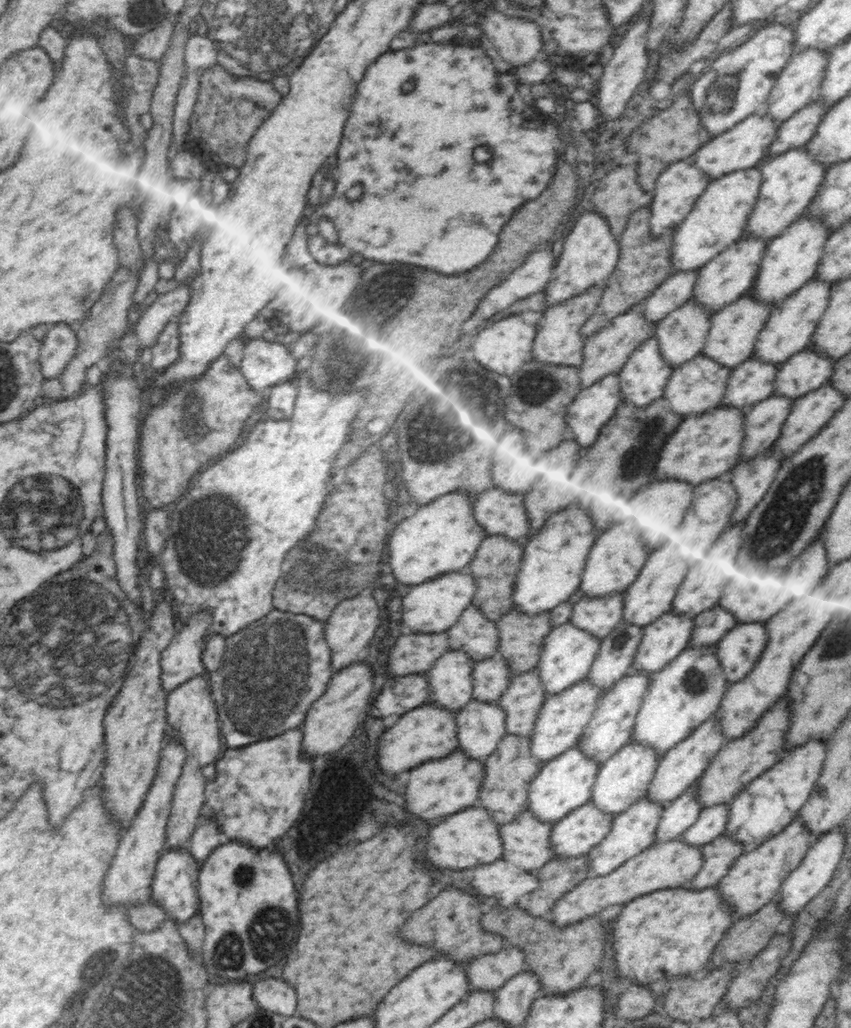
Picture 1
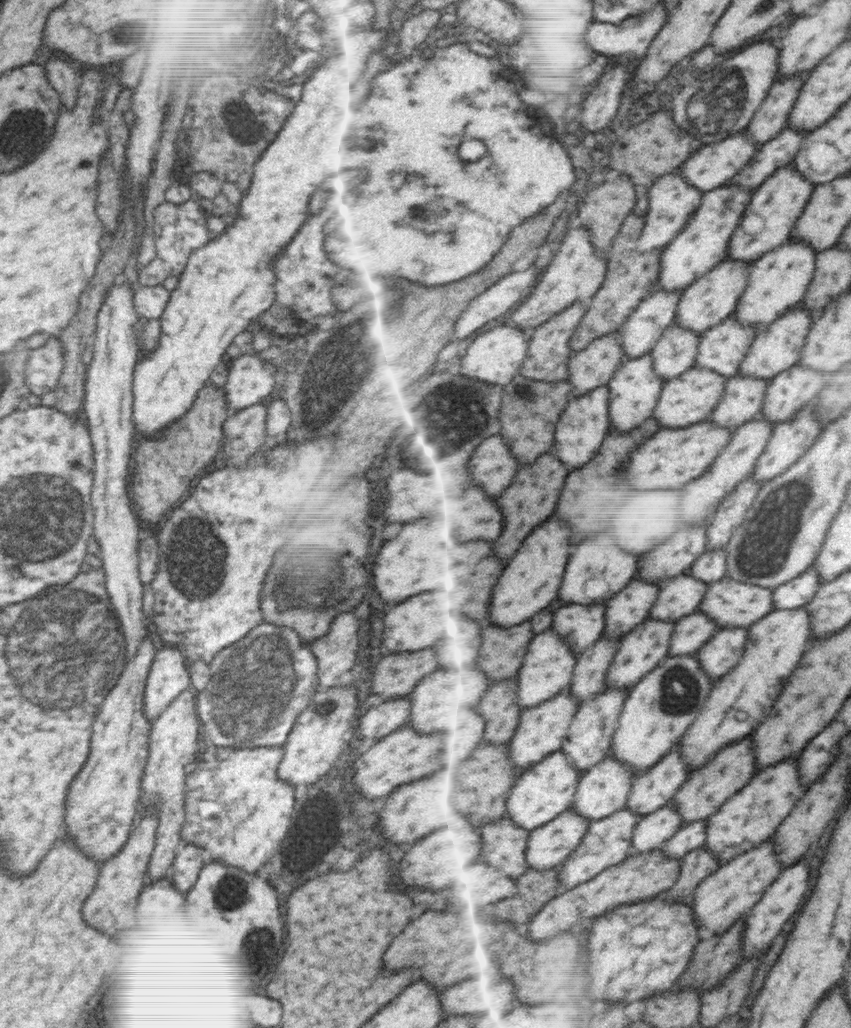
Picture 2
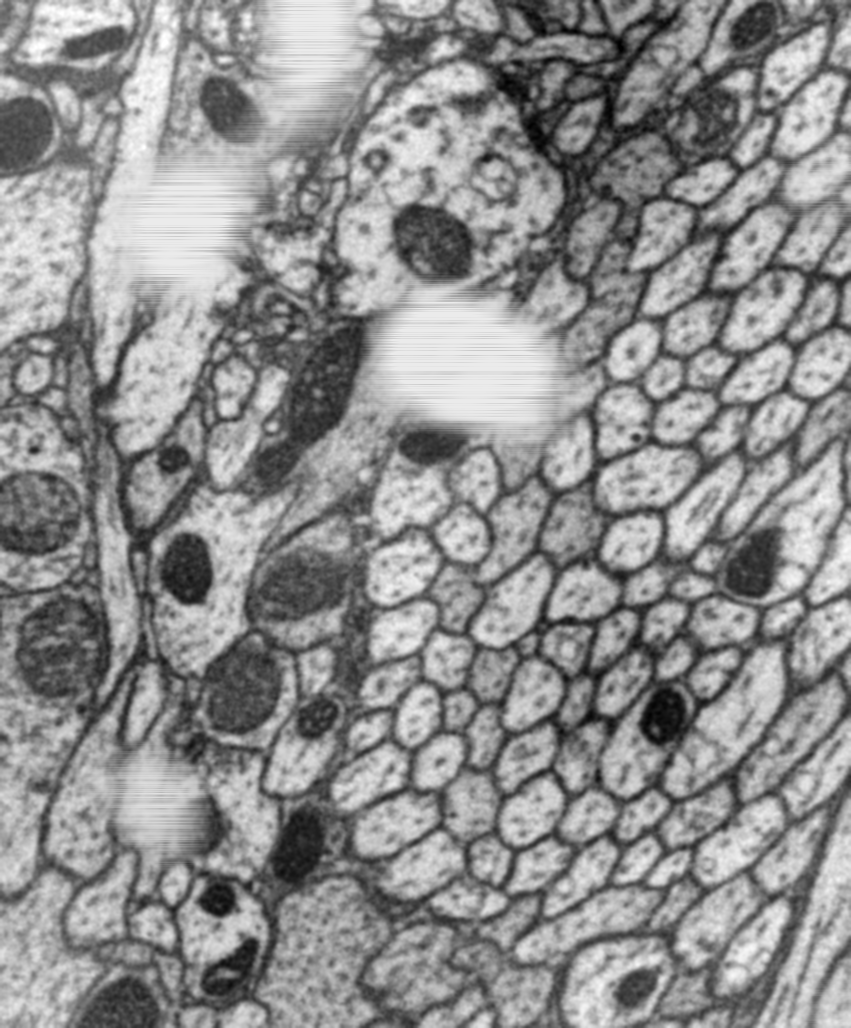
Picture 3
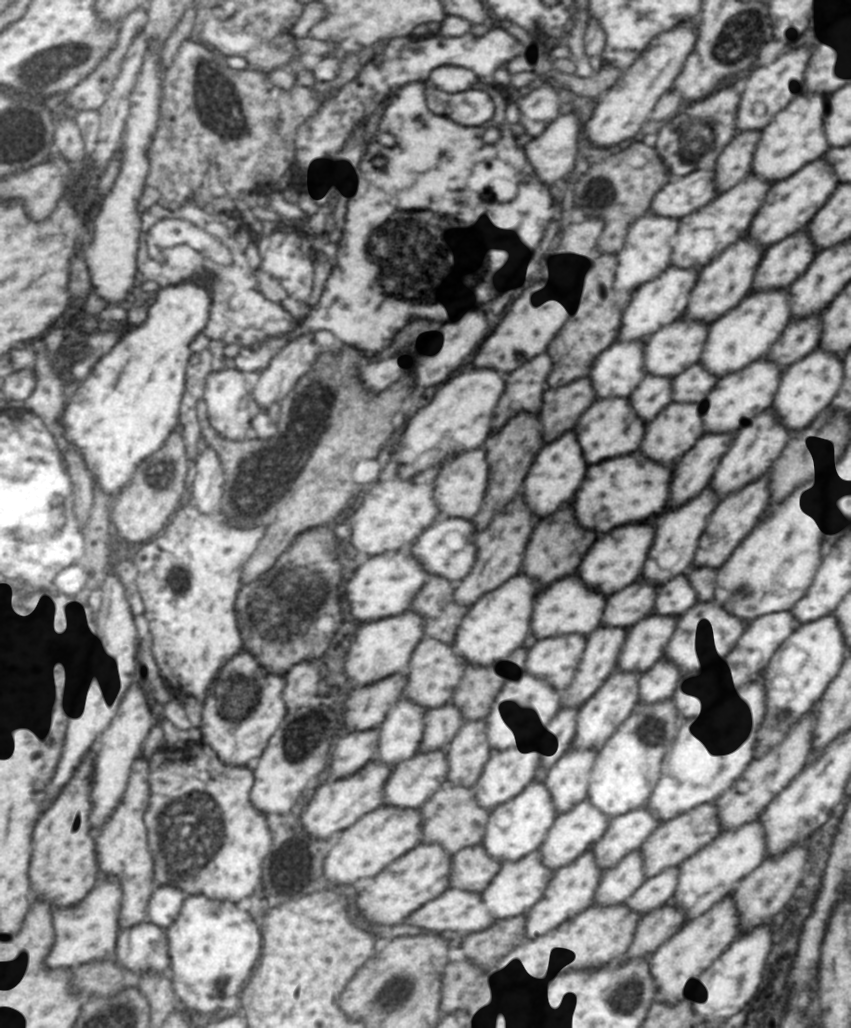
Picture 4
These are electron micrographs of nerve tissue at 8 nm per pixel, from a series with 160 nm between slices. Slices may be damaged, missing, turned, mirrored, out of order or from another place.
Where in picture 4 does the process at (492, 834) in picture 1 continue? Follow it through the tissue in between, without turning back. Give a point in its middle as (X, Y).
(421, 875)

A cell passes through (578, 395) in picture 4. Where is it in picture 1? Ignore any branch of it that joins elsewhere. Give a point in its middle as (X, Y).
(606, 352)

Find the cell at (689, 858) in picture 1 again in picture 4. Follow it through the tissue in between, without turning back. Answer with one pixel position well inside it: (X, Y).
(601, 934)

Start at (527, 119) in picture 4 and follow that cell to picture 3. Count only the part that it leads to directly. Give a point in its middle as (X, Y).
(553, 78)

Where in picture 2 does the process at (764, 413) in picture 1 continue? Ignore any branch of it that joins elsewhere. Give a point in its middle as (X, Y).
(698, 500)

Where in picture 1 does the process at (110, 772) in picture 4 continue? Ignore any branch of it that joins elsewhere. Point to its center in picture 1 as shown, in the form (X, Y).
(182, 661)

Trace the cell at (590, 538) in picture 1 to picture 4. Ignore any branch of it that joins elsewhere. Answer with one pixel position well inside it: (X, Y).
(494, 627)

